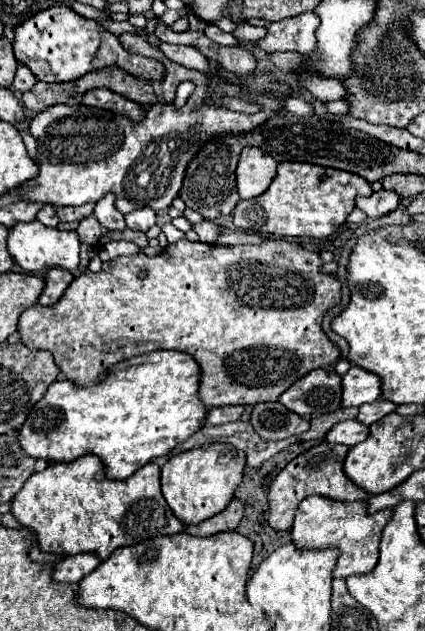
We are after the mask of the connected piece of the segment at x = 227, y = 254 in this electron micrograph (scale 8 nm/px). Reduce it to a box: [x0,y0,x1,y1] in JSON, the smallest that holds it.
[18,238,340,408]

